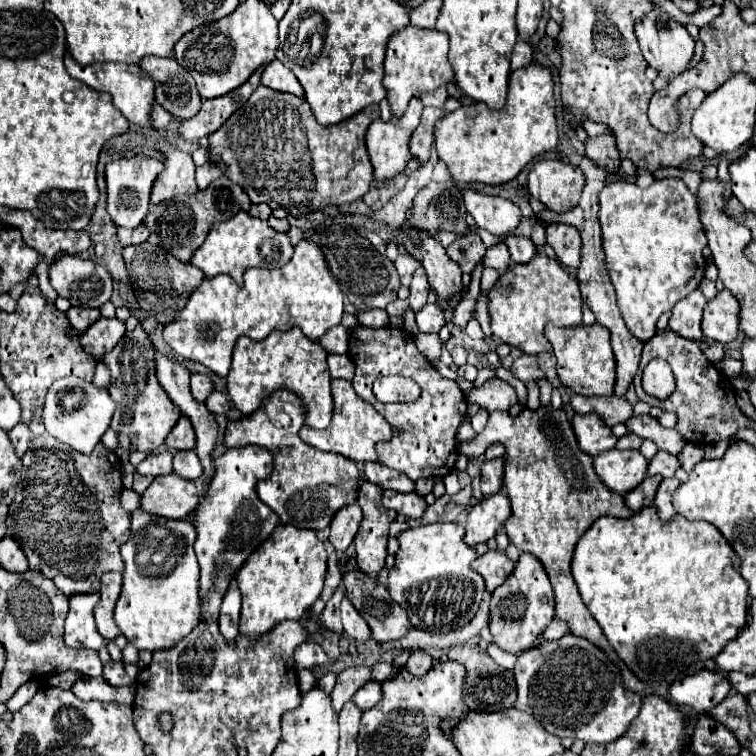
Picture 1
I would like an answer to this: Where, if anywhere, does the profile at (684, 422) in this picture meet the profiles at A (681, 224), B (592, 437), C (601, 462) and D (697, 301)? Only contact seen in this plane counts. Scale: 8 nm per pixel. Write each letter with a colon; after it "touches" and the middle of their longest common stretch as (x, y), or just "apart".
A: touches (651, 337)
B: apart
C: apart
D: touches (683, 335)

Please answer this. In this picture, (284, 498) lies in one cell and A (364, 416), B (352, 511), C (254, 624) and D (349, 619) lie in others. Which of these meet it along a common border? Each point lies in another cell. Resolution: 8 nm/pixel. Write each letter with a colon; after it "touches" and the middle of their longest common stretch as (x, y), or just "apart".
A: touches (324, 450)
B: touches (338, 510)
C: touches (297, 527)
D: apart

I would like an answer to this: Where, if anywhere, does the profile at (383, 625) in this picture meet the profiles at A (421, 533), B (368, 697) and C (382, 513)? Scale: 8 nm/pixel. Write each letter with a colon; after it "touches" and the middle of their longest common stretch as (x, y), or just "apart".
A: touches (399, 606)
B: apart
C: touches (366, 574)

